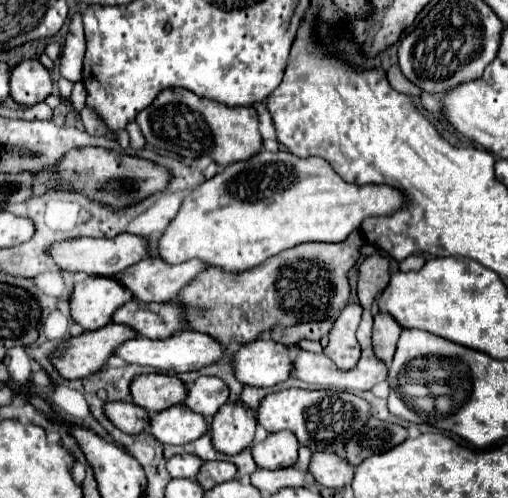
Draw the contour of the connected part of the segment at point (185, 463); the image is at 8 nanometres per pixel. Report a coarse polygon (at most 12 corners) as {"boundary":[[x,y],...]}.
{"boundary":[[193,454],[173,456],[167,470],[173,478],[195,480],[203,460]]}

